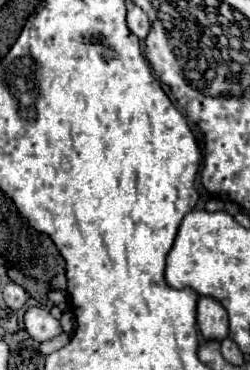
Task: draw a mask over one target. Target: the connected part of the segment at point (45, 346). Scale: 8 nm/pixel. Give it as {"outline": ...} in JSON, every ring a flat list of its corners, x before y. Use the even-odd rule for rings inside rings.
{"outline":[[61,332,59,336,55,336,55,338,47,340,47,342,43,342,39,350,41,350,41,354,51,354,51,352,55,352,55,350,63,348,69,340,71,340,71,338,69,338,69,334,67,334,67,332]]}

